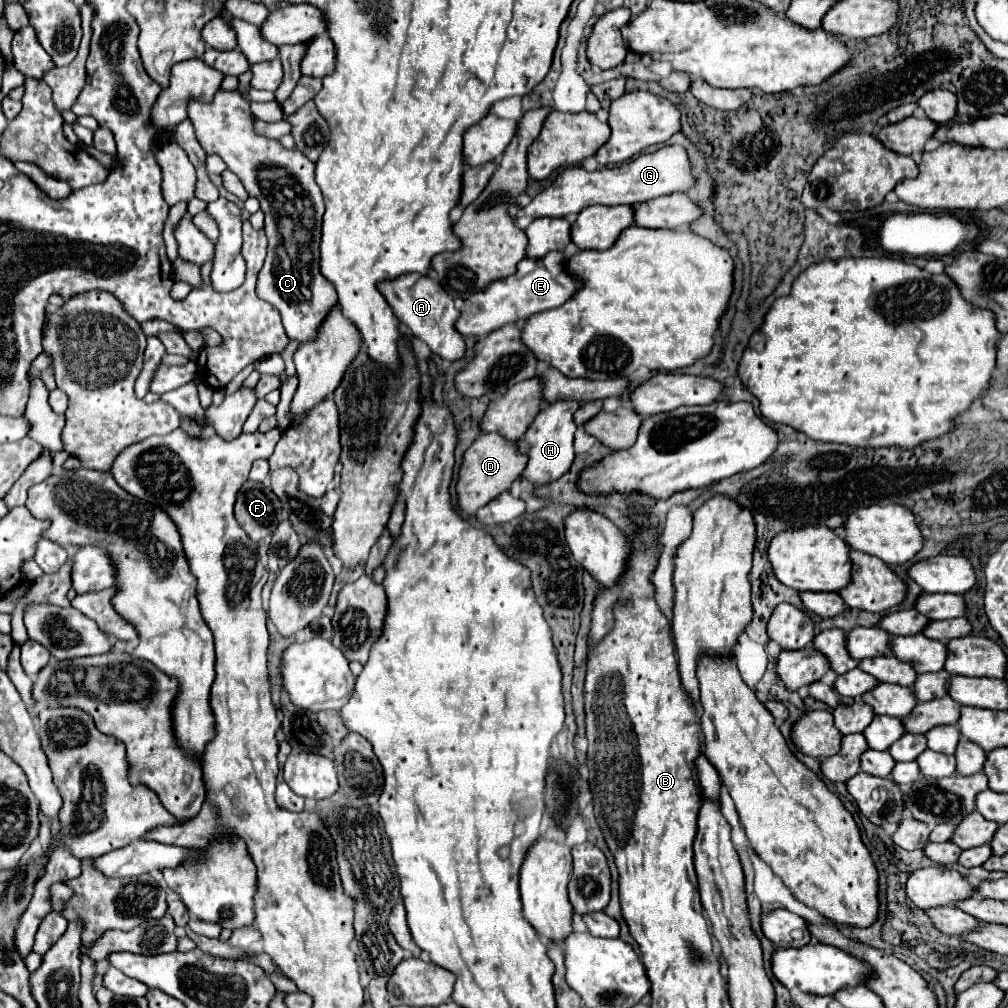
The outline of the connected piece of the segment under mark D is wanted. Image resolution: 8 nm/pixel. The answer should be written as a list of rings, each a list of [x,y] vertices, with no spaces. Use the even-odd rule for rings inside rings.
[[[482,433],[476,437],[476,441],[466,449],[464,461],[460,465],[456,493],[458,493],[458,507],[472,517],[480,507],[484,507],[488,501],[496,499],[500,493],[504,493],[518,477],[520,471],[524,471],[526,455],[522,455],[516,449],[516,443],[508,443],[504,437],[496,433]]]

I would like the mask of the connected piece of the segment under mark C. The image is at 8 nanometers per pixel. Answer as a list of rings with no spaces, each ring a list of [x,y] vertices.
[[[234,89],[234,91],[218,91],[216,97],[214,97],[214,103],[210,103],[210,105],[206,105],[206,103],[190,103],[190,105],[188,105],[188,119],[194,123],[196,139],[200,141],[200,145],[204,147],[204,151],[206,151],[206,153],[218,153],[218,155],[224,159],[224,163],[228,165],[228,169],[240,177],[240,181],[242,181],[242,185],[246,187],[248,195],[250,195],[250,197],[256,197],[256,199],[260,201],[260,209],[262,209],[264,215],[266,215],[264,231],[266,231],[266,237],[268,237],[268,255],[266,255],[264,267],[262,267],[262,271],[260,271],[260,275],[258,275],[258,285],[256,285],[258,297],[262,297],[264,301],[272,303],[272,305],[282,313],[282,325],[284,325],[286,335],[288,335],[290,339],[296,339],[296,341],[310,341],[310,339],[314,339],[314,337],[316,337],[316,329],[318,329],[320,323],[324,321],[324,317],[326,317],[326,313],[330,311],[330,307],[336,303],[336,291],[332,289],[332,283],[330,283],[330,281],[324,281],[324,277],[320,277],[320,249],[318,249],[318,247],[320,247],[320,227],[322,227],[324,203],[322,203],[320,187],[318,187],[316,181],[314,181],[314,169],[316,169],[316,165],[314,165],[312,161],[308,161],[308,157],[304,157],[304,153],[300,153],[298,149],[296,149],[296,151],[288,151],[288,149],[282,147],[280,141],[258,135],[258,133],[252,129],[252,125],[254,125],[254,113],[252,113],[252,109],[250,109],[250,101],[248,101],[238,89]]]

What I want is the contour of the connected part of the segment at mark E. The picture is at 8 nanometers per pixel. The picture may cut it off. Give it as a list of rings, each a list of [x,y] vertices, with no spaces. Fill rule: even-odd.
[[[548,253],[546,257],[540,257],[540,259],[524,257],[518,263],[518,269],[514,275],[510,275],[506,279],[492,281],[480,293],[474,293],[472,297],[468,297],[466,303],[462,305],[462,313],[454,327],[462,335],[484,337],[484,335],[500,329],[506,323],[516,323],[520,319],[532,317],[534,313],[564,305],[578,289],[576,283],[578,281],[568,277],[564,271],[564,255],[562,253]]]

